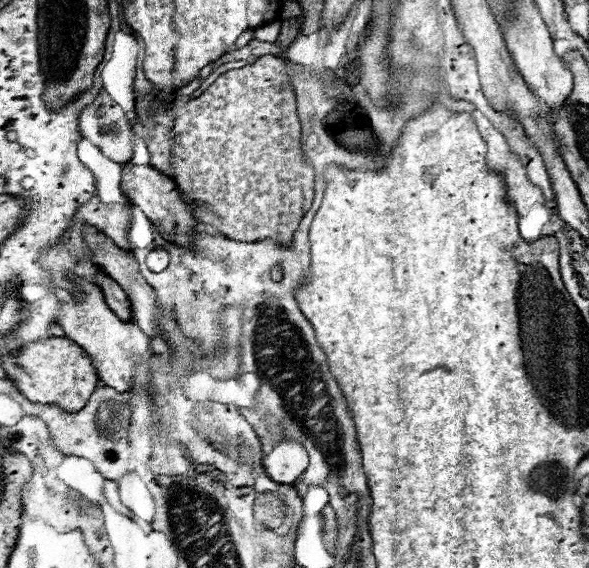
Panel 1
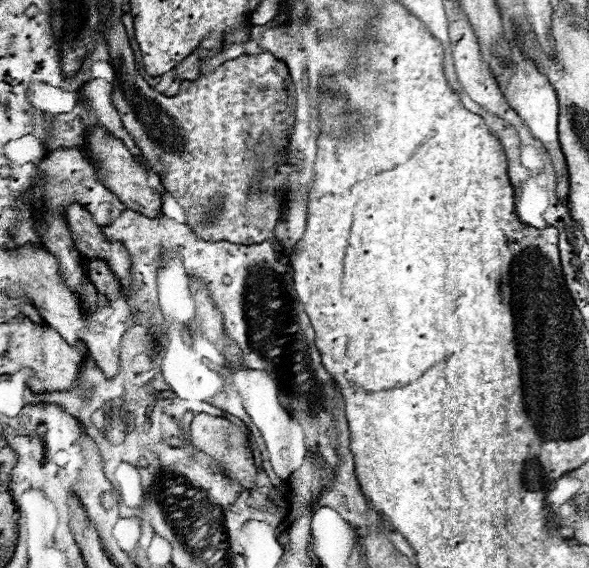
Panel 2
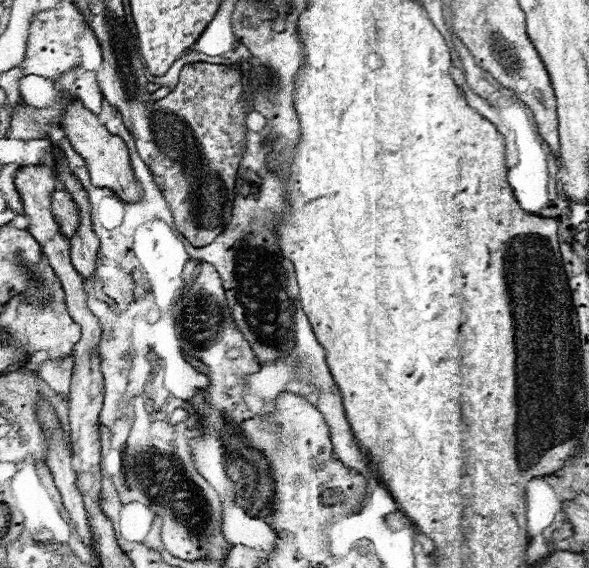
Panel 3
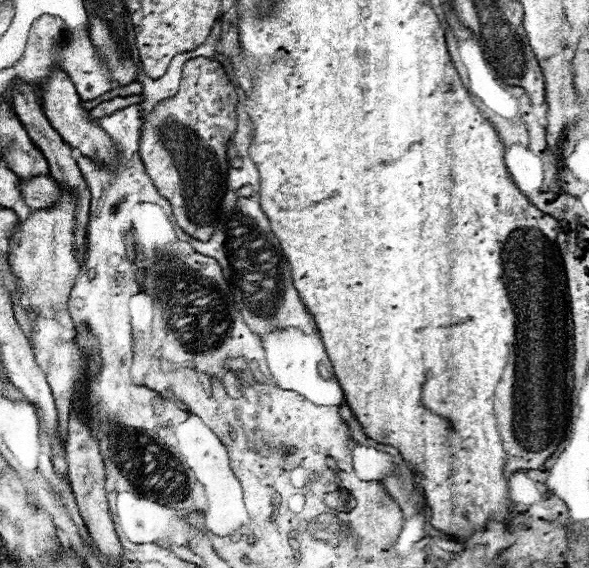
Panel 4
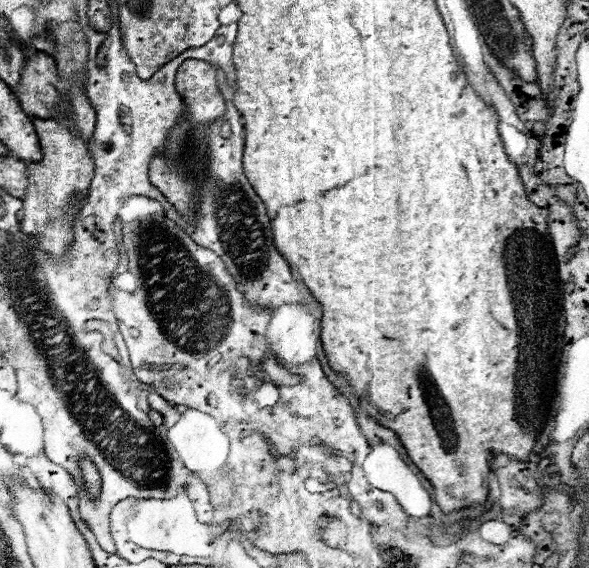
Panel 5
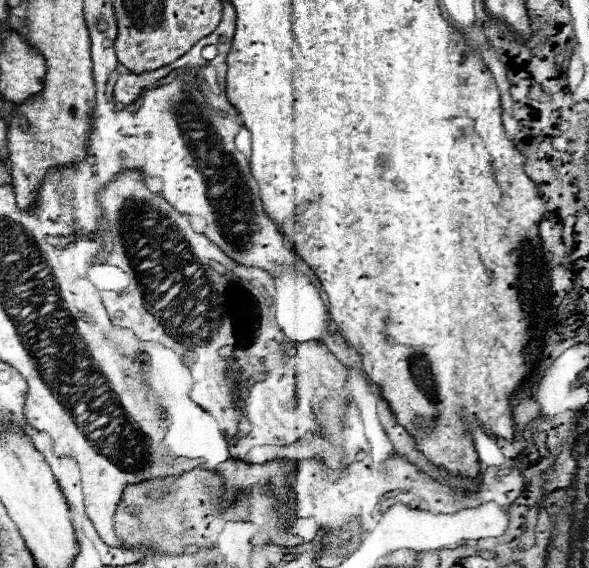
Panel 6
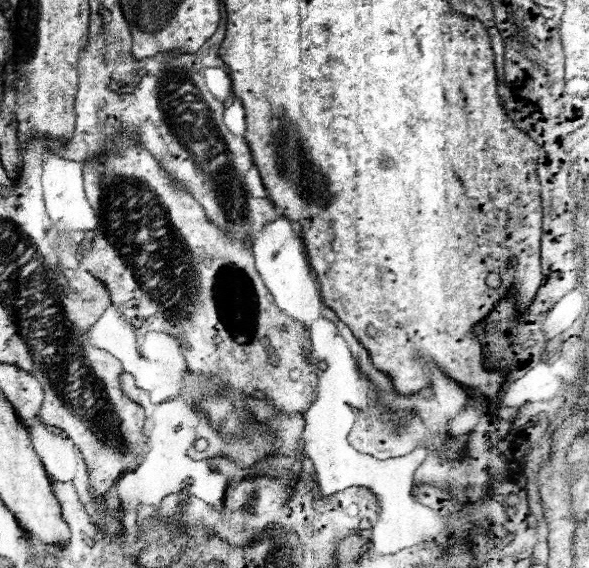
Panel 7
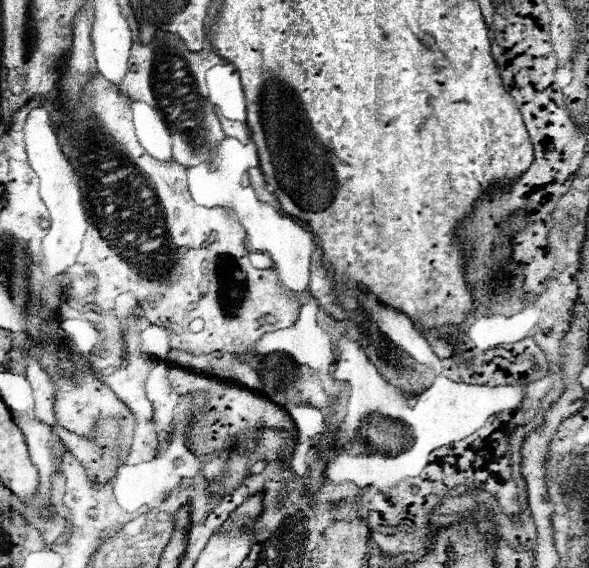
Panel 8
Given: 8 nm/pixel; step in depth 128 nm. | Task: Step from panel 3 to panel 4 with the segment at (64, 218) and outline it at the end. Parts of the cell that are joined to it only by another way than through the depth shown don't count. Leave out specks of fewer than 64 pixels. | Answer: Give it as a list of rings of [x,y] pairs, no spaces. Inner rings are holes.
[[[48,176],[20,180],[18,186],[22,190],[26,204],[32,210],[50,210],[54,204],[60,202],[60,188]]]

